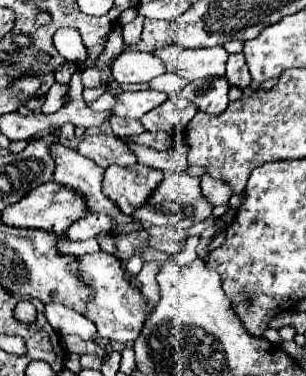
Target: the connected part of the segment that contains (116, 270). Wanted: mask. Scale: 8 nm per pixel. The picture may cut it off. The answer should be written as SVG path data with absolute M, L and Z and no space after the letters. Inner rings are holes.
M102 250L96 254L84 254L84 256L76 256L76 258L78 258L78 274L92 290L92 294L86 302L84 316L88 320L92 320L96 326L94 340L106 338L106 340L116 340L116 342L124 342L124 344L130 340L136 340L144 326L148 306L140 292L136 292L134 288L128 288L126 270L120 264L120 260L116 260L112 254L106 254Z

